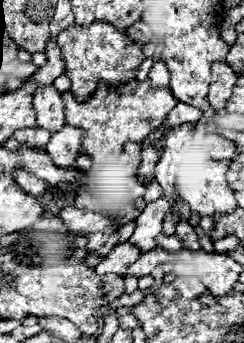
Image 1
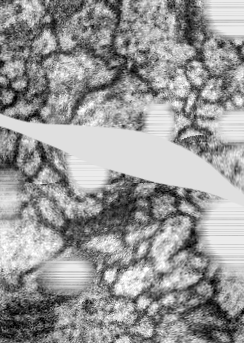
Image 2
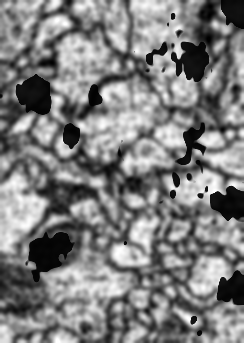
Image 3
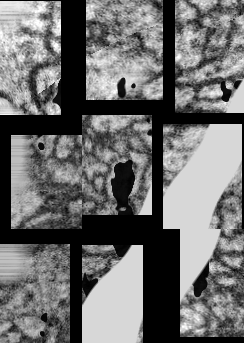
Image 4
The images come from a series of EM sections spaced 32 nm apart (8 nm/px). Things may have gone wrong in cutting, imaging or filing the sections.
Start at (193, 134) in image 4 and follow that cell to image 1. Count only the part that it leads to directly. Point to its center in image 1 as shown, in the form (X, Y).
(205, 191)

